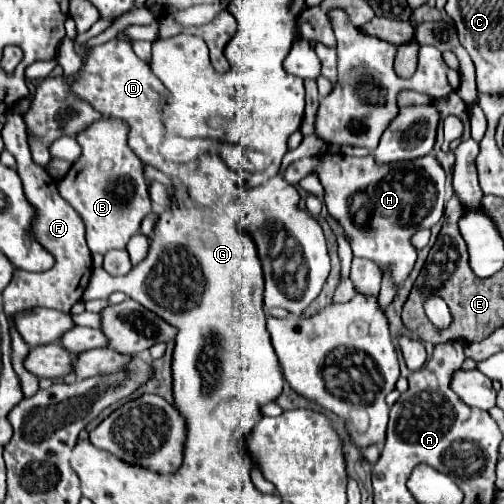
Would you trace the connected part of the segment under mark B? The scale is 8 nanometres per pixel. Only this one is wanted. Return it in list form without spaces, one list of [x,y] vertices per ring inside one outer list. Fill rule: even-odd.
[[[103,119],[81,131],[77,143],[83,153],[57,183],[59,193],[79,213],[85,225],[85,239],[91,253],[105,255],[111,249],[125,249],[127,241],[139,231],[143,217],[151,213],[145,165],[127,145],[127,131],[129,127],[121,119]]]

